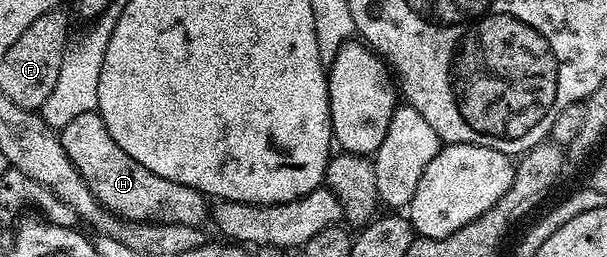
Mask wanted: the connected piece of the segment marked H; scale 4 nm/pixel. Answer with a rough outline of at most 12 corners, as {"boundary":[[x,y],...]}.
{"boundary":[[96,110],[61,129],[69,159],[126,222],[200,227],[206,195],[131,160]]}

